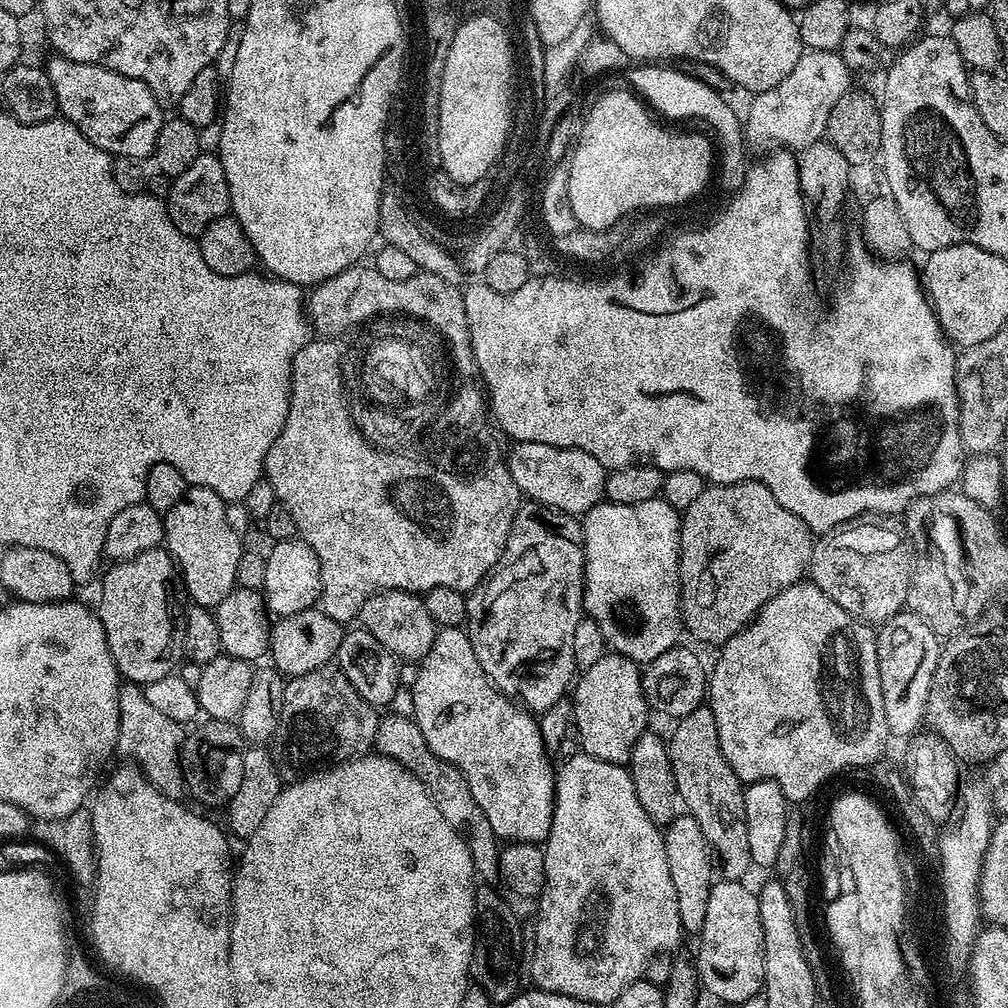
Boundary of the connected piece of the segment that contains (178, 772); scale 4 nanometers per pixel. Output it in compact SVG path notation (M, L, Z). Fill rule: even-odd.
M131 682L125 683L120 690L120 725L116 739L116 752L129 756L131 763L147 776L148 781L171 800L183 801L186 785L184 772L180 769L180 753L186 739L185 725L166 718L155 706L146 702L143 687Z

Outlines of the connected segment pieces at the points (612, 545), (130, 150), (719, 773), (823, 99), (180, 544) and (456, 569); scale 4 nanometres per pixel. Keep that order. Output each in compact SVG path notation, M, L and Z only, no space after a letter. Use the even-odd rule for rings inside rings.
M662 498L650 502L638 502L634 506L622 506L621 504L609 504L601 502L593 506L589 512L582 516L584 529L584 607L583 611L602 630L602 638L608 643L609 649L635 660L641 666L648 665L660 654L665 654L671 648L677 647L676 640L682 633L682 609L680 607L680 521L681 513L674 506L670 506Z
M59 54L49 57L46 71L54 86L56 107L63 119L69 120L78 130L82 130L82 134L90 138L94 146L108 153L109 157L128 156L130 159L144 162L147 161L147 156L149 159L155 153L160 128L165 124L166 116L160 113L162 105L147 84L143 84L141 80L126 78L100 64L76 62Z
M701 706L677 719L667 746L674 766L674 782L678 782L680 803L696 819L698 826L702 826L702 834L718 861L719 875L725 880L743 881L748 868L753 867L750 837L746 835L745 785L740 783L738 774L730 770L726 754L722 754L718 722L714 722L712 709Z
M839 52L801 53L798 65L778 84L768 91L757 92L751 97L751 104L747 114L744 114L745 141L760 150L803 150L814 141L821 139L827 133L830 110L842 94L846 94L852 87L853 73L849 72L846 62Z
M190 486L178 506L163 513L164 544L176 562L182 588L188 591L193 605L215 610L237 587L238 558L242 551L240 536L228 521L229 505L214 490Z
M327 338L309 339L308 344L302 346L302 350L298 350L292 363L291 378L292 393L290 394L288 417L282 426L282 434L274 438L274 446L270 446L266 454L263 475L270 482L270 486L274 486L277 501L287 510L290 518L294 518L299 539L308 544L310 550L314 550L318 558L320 563L318 604L325 614L334 618L339 624L347 625L348 620L355 621L359 617L366 598L370 598L376 592L398 590L399 592L423 594L435 588L449 588L468 594L479 589L485 583L489 573L499 564L500 555L504 553L504 547L508 541L510 526L522 503L520 488L509 474L507 467L492 466L489 476L484 476L484 480L472 480L472 484L460 484L460 480L452 480L452 472L444 476L444 472L432 472L432 468L424 468L424 464L412 464L412 460L396 460L396 456L380 456L377 452L372 452L372 448L368 448L368 444L363 444L360 436L356 436L352 423L346 419L346 414L342 410L342 402L338 398L340 380L336 380L336 352L332 352Z

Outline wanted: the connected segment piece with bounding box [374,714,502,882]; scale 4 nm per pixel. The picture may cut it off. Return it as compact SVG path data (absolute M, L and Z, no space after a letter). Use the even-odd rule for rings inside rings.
M385 715L378 726L374 748L379 755L397 760L403 768L412 772L427 785L446 822L457 831L464 832L463 838L472 855L477 877L484 882L499 881L501 841L494 834L486 814L482 814L482 806L474 802L466 777L453 764L448 764L445 760L434 762L432 760L434 754L426 752L426 745L428 745L426 738L422 738L422 730L411 715L388 717Z

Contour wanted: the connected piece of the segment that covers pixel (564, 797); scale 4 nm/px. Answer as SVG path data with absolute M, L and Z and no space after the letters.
M577 754L569 756L563 761L564 765L559 765L556 772L556 805L552 808L552 825L548 831L548 839L543 841L542 847L544 849L544 861L546 862L546 882L544 883L544 891L538 897L540 903L540 913L536 916L536 945L532 948L532 980L537 989L541 992L553 992L554 994L562 994L569 996L575 1000L585 1000L594 1006L611 1005L612 1001L618 998L618 994L622 994L622 990L626 990L626 986L630 986L635 980L641 979L644 974L644 967L646 962L650 962L650 958L654 955L663 953L665 950L672 950L668 948L676 948L680 944L680 936L685 935L685 930L682 922L678 918L678 894L674 894L674 881L670 878L670 862L666 862L666 846L664 845L664 834L661 825L656 824L651 818L650 814L646 814L646 810L642 810L642 802L638 802L636 791L634 790L634 782L632 781L632 774L627 767L611 764L610 762L602 762L593 756L586 756Z

